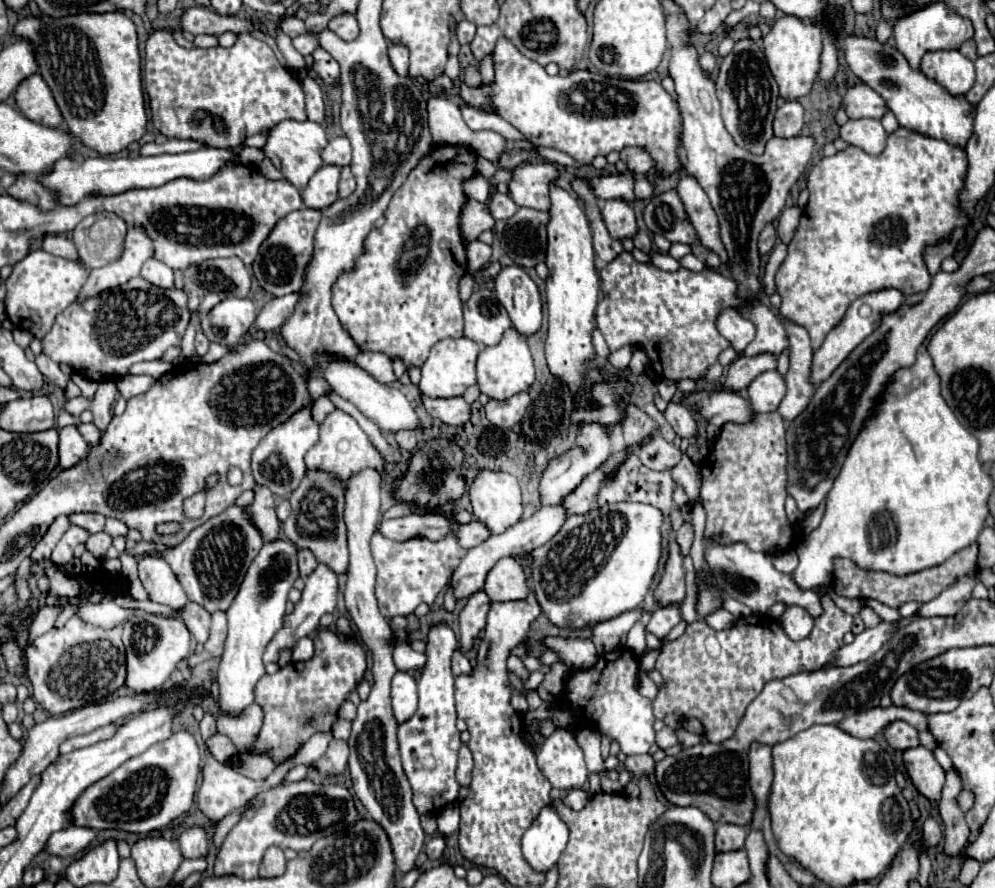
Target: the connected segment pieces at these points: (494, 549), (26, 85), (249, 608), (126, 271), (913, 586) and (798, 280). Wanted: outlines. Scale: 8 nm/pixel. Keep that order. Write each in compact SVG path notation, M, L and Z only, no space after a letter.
M543 506L541 510L537 510L531 518L527 520L519 520L519 524L511 526L507 532L499 534L499 536L489 536L483 544L467 550L467 556L461 560L459 568L455 570L453 574L453 580L451 580L451 588L455 592L455 600L463 600L463 598L469 598L473 592L477 592L479 588L483 588L485 584L485 578L489 574L489 570L505 556L511 556L511 558L521 558L523 554L547 544L557 532L559 528L563 526L565 522L565 512L561 506Z
M35 74L31 80L23 80L15 92L15 102L19 110L37 124L43 124L47 128L57 128L63 122L63 116L55 104L55 98L45 84L45 80Z
M273 540L263 544L253 564L247 570L247 576L235 596L233 604L227 610L229 634L225 640L225 652L221 656L217 682L219 682L219 706L231 714L239 714L245 706L253 704L253 686L265 674L261 656L267 644L275 638L283 626L287 594L293 588L293 582L299 578L297 570L297 548L289 540Z
M129 226L125 236L123 254L101 268L95 268L89 272L87 284L81 288L81 296L77 300L85 300L87 296L97 296L101 290L115 288L119 284L125 284L127 280L139 276L141 266L153 258L155 248L153 240L141 226Z
M971 544L965 550L953 554L951 558L947 558L943 564L927 568L927 570L919 570L919 572L911 572L905 576L895 576L889 572L873 572L873 570L863 570L857 564L853 564L847 558L835 558L833 560L833 590L839 596L845 598L863 598L863 600L879 600L885 606L891 608L899 608L901 604L915 600L919 604L933 600L935 596L939 596L939 592L943 592L947 586L951 586L959 576L975 576L977 574L977 550L979 544Z
M897 128L893 134L889 134L887 138L887 146L881 154L877 156L871 156L867 152L863 152L861 148L857 146L847 146L843 152L837 152L835 156L831 158L823 158L819 164L815 164L807 176L807 188L809 188L809 204L807 208L803 210L803 216L801 216L801 224L793 236L793 240L789 242L789 254L785 258L785 262L781 264L781 268L777 270L775 274L775 284L777 284L777 294L781 296L781 316L785 320L791 320L799 326L803 326L809 336L811 336L811 346L813 350L817 350L825 336L841 322L845 310L849 308L851 300L863 296L863 294L869 294L869 292L877 292L877 290L885 290L885 288L897 288L901 290L905 296L911 296L911 294L917 294L917 292L925 292L931 284L931 276L923 264L923 250L925 246L929 244L935 244L937 240L945 238L953 228L957 226L967 226L969 220L965 220L961 216L961 210L959 210L959 202L957 202L957 194L959 190L963 188L963 180L965 180L965 174L967 174L967 154L963 148L959 146L951 146L943 140L933 140L933 138L927 138L923 134L917 134L917 132L909 132L905 128Z

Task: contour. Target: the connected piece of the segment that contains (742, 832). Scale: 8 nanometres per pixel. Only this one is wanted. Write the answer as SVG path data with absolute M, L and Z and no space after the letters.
M719 824L715 834L717 852L733 852L741 850L747 838L747 828L739 828L735 824Z

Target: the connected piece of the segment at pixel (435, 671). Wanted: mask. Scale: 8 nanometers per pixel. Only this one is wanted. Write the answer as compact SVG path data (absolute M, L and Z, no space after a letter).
M433 626L427 640L427 668L423 670L419 688L419 708L403 724L399 724L399 750L405 776L413 788L413 804L419 814L435 814L445 804L455 802L459 796L459 782L455 780L457 752L461 746L459 730L455 726L455 700L453 700L453 674L451 654L457 648L457 638L447 626Z

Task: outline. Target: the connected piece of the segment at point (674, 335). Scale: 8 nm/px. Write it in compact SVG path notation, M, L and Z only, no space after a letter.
M621 252L601 272L601 300L597 306L597 328L601 330L609 350L619 350L623 344L641 346L649 356L649 368L655 376L679 382L683 378L705 378L707 368L717 362L721 350L729 342L717 330L717 318L725 308L735 308L751 320L757 328L755 340L747 354L771 352L779 356L787 348L785 326L779 316L761 300L747 300L739 296L737 282L721 276L715 270L703 272L677 270L663 272L655 266L637 262L631 254Z

